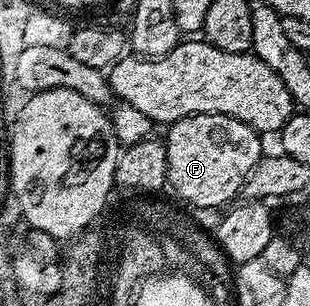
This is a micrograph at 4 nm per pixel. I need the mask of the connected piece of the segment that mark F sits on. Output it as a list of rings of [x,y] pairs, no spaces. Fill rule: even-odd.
[[[197,112],[174,120],[166,132],[167,182],[170,191],[175,191],[184,200],[184,205],[192,204],[195,208],[222,209],[230,205],[236,199],[234,196],[242,193],[247,175],[265,155],[263,144],[259,141],[262,140],[260,133],[245,122],[225,114]]]

